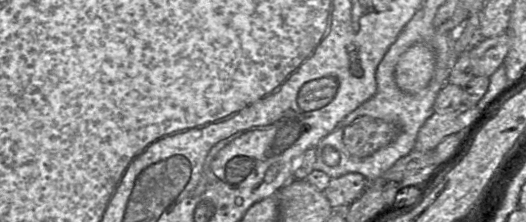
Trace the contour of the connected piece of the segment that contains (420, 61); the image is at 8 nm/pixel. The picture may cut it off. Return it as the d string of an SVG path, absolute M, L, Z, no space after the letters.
M415 44L400 56L394 72L395 82L403 92L416 94L428 85L434 69L434 52L424 44Z

